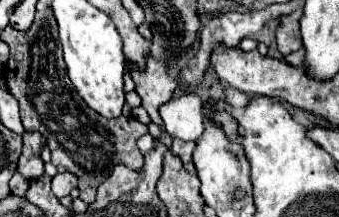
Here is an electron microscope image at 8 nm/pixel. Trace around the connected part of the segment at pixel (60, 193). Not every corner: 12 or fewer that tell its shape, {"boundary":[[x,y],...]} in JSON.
{"boundary":[[59,172],[53,178],[53,194],[69,196],[77,186],[77,178],[69,172]]}

